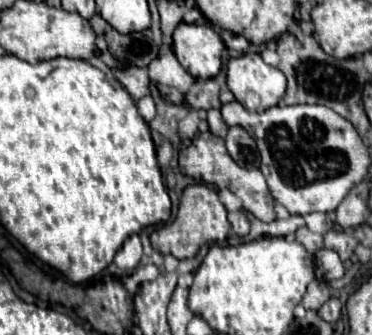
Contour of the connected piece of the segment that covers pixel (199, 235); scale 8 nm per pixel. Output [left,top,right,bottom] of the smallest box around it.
[152,185,230,259]

